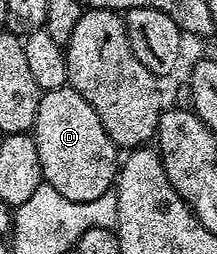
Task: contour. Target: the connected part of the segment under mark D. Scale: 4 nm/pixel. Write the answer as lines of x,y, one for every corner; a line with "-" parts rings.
71,87
50,89
41,96
34,126
42,175
54,190
74,201
98,199
113,188
118,176
118,150
106,135
98,111

